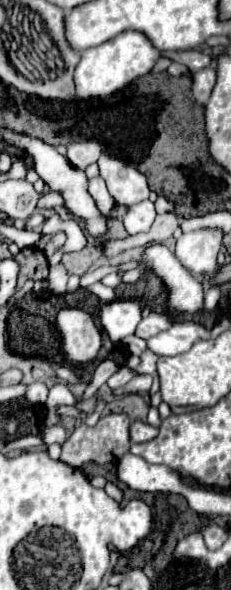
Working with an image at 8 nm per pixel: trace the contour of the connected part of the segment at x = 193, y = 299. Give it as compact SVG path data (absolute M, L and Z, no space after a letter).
M153 244L145 250L143 262L151 264L153 272L165 282L169 288L169 308L177 312L195 314L203 308L203 288L201 282L195 280L175 258L175 254L163 246Z

